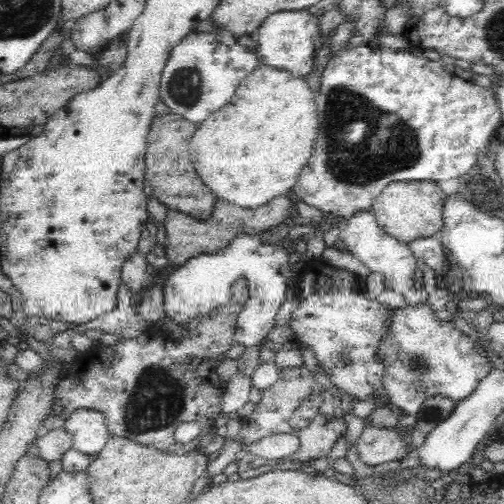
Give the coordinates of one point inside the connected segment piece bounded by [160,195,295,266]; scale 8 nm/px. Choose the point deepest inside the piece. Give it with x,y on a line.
183,237

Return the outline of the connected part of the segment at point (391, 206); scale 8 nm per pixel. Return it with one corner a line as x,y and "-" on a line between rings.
431,181
390,182
373,202
377,223
388,235
408,243
418,238
431,238
444,228
444,210
449,199
437,183

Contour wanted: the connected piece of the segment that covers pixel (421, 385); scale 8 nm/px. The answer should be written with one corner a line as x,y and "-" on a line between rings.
422,302
422,304
418,304
418,306
406,306
406,308
388,308
388,312
386,312
386,318
384,318
384,322
386,322
386,334
383,334
383,326
382,326
382,335
379,336
378,344
374,346
374,360
380,364
381,374
380,374
380,386
386,396
386,400
390,401
398,408
400,408
400,416
397,416
394,431
398,431
398,436
402,437
403,446
403,454
399,455
396,462
404,462
406,458
409,456
413,456
413,451
415,450
414,445
412,444
412,432
414,432
416,426
416,420
418,416
419,408
422,406
423,402
426,402
427,398
436,395
442,395
446,397
450,397
451,399
463,399
466,398
475,388
476,385
483,379
486,378
488,372
490,372
489,366
486,366
486,361
482,361
482,357
478,357
478,353
471,352
471,344
470,339
466,337
464,333
460,330
456,329
454,324
450,321
446,321
444,319
438,318
438,315
435,314
435,309
430,305
430,302

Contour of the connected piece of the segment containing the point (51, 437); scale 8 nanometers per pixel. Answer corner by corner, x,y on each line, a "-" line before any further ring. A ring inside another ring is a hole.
65,427
46,431
34,442
37,454
48,461
52,468
60,466
64,456
73,449
73,440
70,434
66,432

